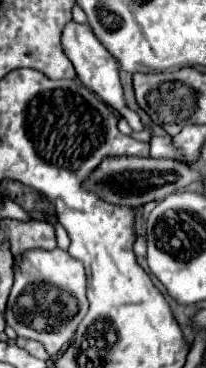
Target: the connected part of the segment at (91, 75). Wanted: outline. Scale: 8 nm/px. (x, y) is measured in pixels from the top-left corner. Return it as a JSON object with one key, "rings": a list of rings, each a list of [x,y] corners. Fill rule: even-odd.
{"rings":[[[69,22],[67,28],[63,30],[63,48],[65,48],[65,54],[69,56],[69,60],[71,60],[73,66],[75,66],[77,78],[79,78],[89,90],[93,90],[113,112],[117,112],[121,118],[125,118],[135,132],[143,130],[143,124],[141,124],[139,116],[137,116],[133,110],[129,110],[127,104],[125,104],[123,86],[121,86],[121,80],[119,80],[117,60],[111,58],[111,54],[109,54],[107,48],[95,38],[95,34],[91,32],[91,28],[89,28],[89,26],[83,26],[83,24],[77,24],[77,22]]]}

